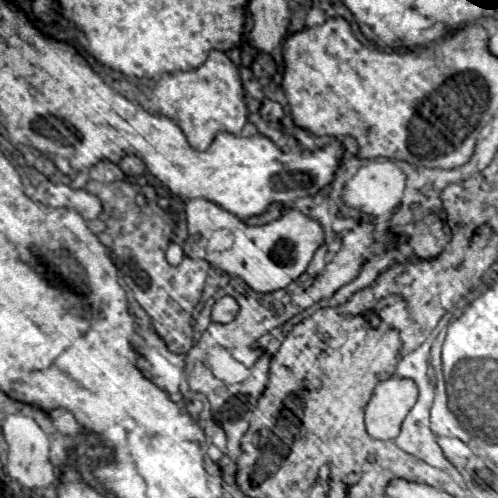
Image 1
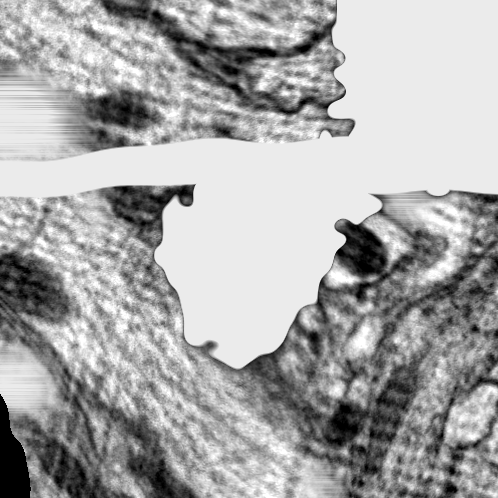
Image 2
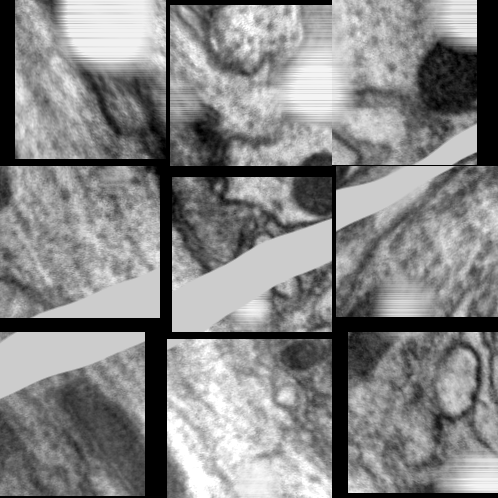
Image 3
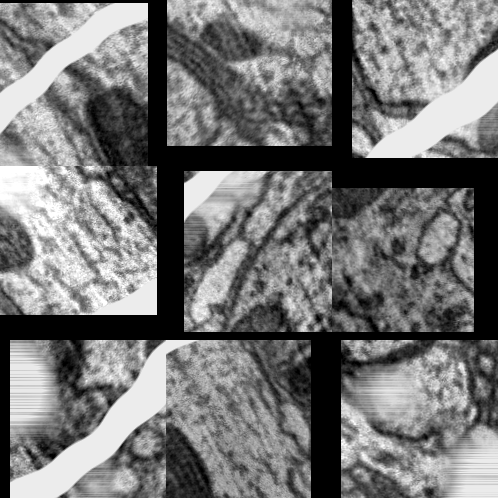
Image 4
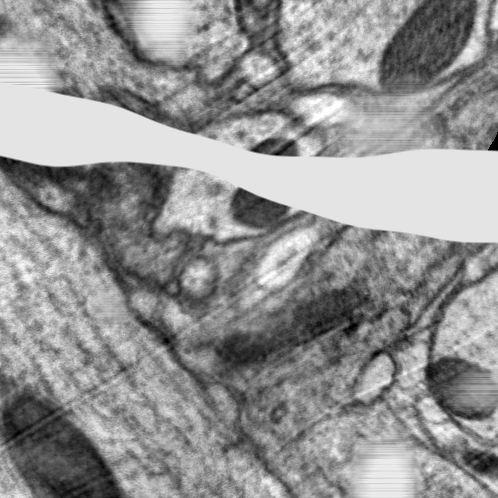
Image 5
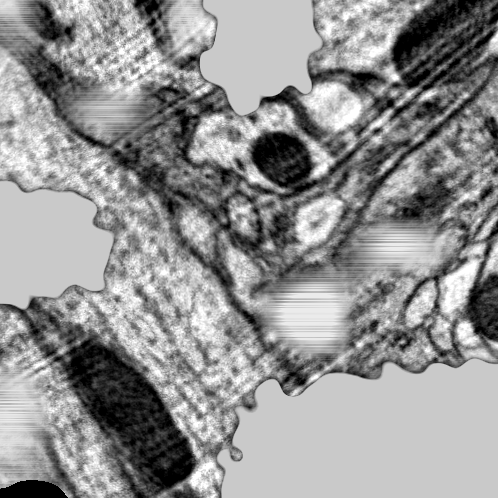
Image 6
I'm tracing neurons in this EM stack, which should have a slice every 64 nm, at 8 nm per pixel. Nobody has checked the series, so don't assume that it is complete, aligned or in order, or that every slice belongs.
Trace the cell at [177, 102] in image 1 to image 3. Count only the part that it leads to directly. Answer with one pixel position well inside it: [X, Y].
[267, 22]

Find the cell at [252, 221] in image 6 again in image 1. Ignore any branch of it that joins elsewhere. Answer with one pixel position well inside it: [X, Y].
[226, 310]

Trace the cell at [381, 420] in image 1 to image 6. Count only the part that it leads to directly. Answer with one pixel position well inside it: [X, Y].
[422, 304]

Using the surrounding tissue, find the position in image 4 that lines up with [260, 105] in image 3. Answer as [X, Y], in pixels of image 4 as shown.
[437, 473]

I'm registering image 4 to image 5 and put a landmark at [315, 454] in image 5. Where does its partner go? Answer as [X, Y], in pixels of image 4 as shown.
[397, 316]

